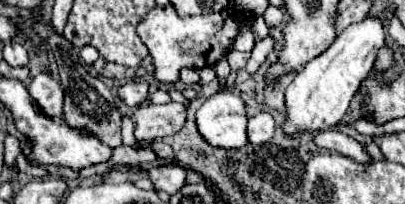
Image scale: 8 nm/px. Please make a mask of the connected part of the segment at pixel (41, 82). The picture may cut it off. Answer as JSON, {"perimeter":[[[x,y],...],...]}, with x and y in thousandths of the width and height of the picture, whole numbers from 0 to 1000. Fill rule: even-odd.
{"perimeter":[[[101,358],[81,377],[72,407],[72,466],[106,564],[126,583],[146,583],[156,564],[156,446],[126,368]]]}

